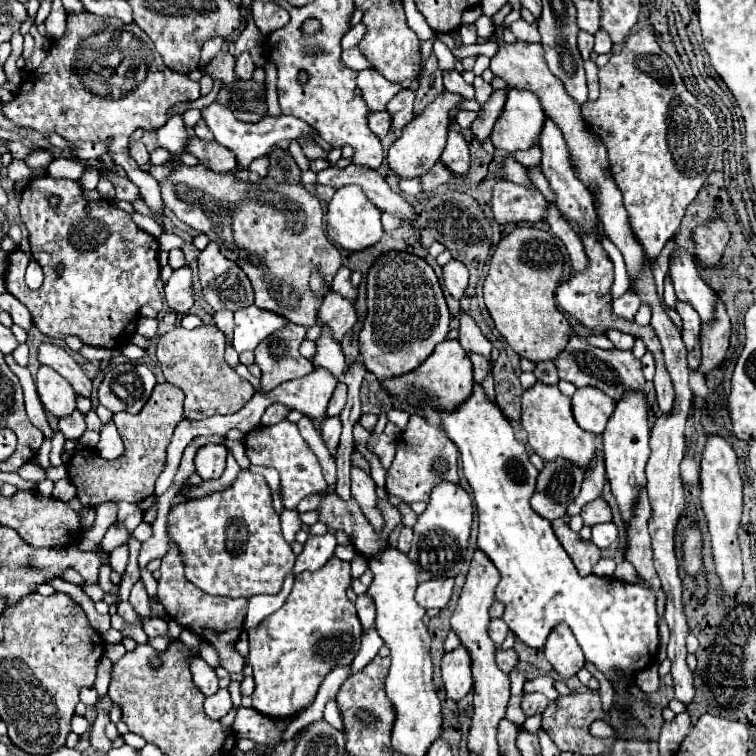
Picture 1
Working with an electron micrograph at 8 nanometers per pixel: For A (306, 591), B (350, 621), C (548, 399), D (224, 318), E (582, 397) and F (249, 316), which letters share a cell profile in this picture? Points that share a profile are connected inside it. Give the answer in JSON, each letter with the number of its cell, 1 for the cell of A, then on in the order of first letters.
{"A":1,"B":1,"C":2,"D":3,"E":4,"F":5}

